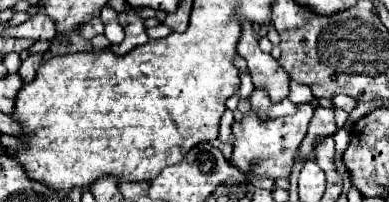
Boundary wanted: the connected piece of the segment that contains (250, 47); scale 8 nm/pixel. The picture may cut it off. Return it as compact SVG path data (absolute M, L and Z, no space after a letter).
M243 21L243 35L237 45L237 53L247 59L249 75L255 89L263 89L273 103L279 103L289 95L289 75L283 67L269 55L259 49L259 43L253 35L251 23Z

